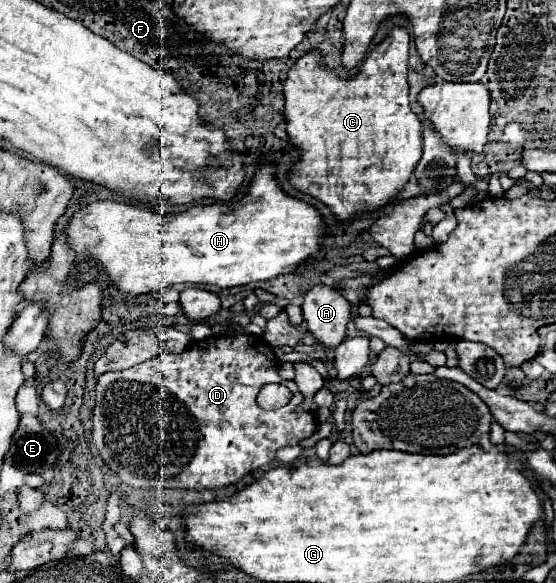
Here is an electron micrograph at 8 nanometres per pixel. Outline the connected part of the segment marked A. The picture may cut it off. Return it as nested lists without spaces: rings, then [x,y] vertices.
[[[314,285],[302,303],[306,329],[314,339],[334,349],[346,339],[346,325],[350,323],[350,303],[340,293],[326,285]]]

